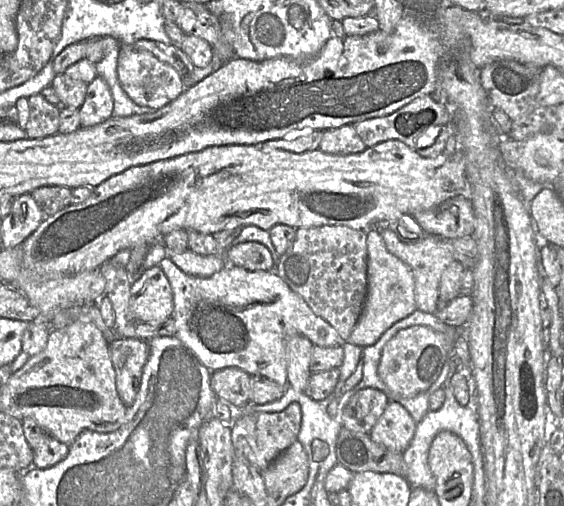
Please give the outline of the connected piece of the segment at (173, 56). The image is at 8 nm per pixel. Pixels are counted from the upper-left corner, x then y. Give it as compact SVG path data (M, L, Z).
M140 39L131 45L137 50L146 50L154 54L161 61L171 65L180 75L184 89L191 88L194 83L195 66L181 48L173 44L165 44L154 40Z

